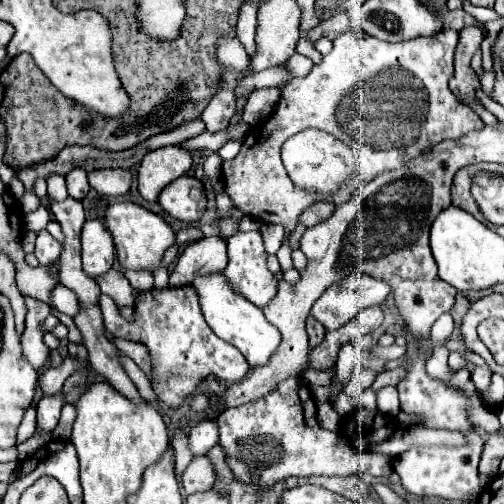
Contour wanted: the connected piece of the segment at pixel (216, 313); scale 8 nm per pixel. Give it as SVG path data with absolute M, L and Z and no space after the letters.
M212 274L212 276L196 276L196 280L192 282L192 286L198 290L200 296L200 304L202 304L202 312L204 318L208 322L208 326L228 344L236 346L244 358L248 360L248 364L252 368L258 366L266 366L272 358L272 354L278 350L280 346L280 332L276 326L272 326L264 312L260 308L256 308L254 304L248 304L248 300L244 300L242 296L236 296L234 292L230 292L232 288L228 286L228 282L224 280L222 274Z

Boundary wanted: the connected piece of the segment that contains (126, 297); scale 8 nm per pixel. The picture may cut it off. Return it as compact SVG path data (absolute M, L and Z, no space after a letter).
M112 268L112 272L106 272L100 278L96 278L96 282L98 282L100 290L104 294L108 294L116 302L118 310L122 310L124 306L132 306L134 304L132 286L116 268Z

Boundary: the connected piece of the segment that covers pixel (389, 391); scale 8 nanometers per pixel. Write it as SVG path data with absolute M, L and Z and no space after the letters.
M384 386L376 392L378 398L378 408L384 414L396 416L400 412L400 402L398 402L398 392L394 390L394 386Z

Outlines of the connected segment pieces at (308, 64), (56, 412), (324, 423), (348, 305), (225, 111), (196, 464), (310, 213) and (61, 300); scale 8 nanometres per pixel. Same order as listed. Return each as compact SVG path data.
M294 54L288 62L286 62L286 66L288 66L288 74L292 76L292 78L302 78L302 76L306 76L310 70L312 70L312 60L310 58L306 58L306 56L302 56L302 54Z
M56 392L52 396L44 396L38 402L38 426L44 430L54 430L60 420L60 410L64 406L64 394Z
M330 402L318 406L318 424L320 424L324 430L338 430L340 416L332 410L332 404L330 404Z
M352 274L348 280L328 288L314 302L310 314L326 328L326 332L338 330L360 310L382 304L388 294L390 288L388 284L382 284L382 280L364 274Z
M220 90L206 106L202 120L206 120L206 132L226 130L232 118L232 90Z
M194 456L182 474L182 486L186 494L206 492L214 486L214 480L216 480L216 474L208 456Z
M318 202L318 204L314 204L312 208L308 208L306 212L303 212L300 215L299 221L306 228L312 228L312 226L324 222L332 212L334 212L334 204L330 204L330 202Z
M56 286L54 288L54 292L52 292L52 304L60 312L64 312L64 314L68 314L72 318L80 312L80 300L78 300L78 296L70 288L66 288L66 286Z

